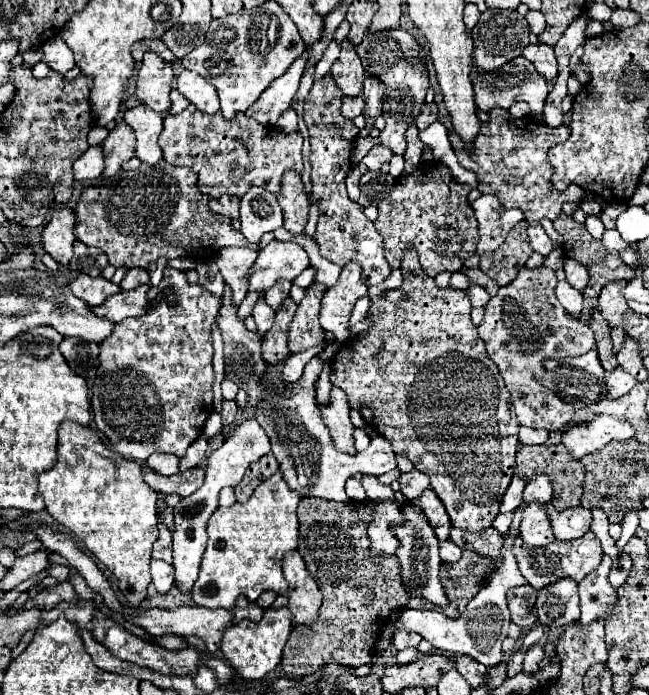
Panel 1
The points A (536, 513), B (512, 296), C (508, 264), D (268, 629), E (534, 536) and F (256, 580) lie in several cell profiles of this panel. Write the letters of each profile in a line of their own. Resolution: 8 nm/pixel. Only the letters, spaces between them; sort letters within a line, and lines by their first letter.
A E
B
C
D
F

